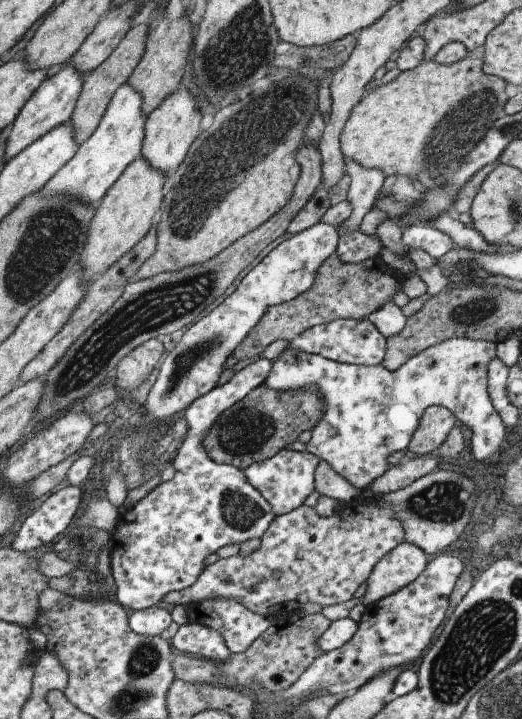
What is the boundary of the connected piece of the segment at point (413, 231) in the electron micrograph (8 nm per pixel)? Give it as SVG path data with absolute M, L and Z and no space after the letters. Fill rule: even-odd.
M414 225L401 228L401 231L402 242L408 250L410 248L422 248L424 252L428 252L436 260L456 247L454 240L448 234L444 234L444 232L436 230L436 228Z

